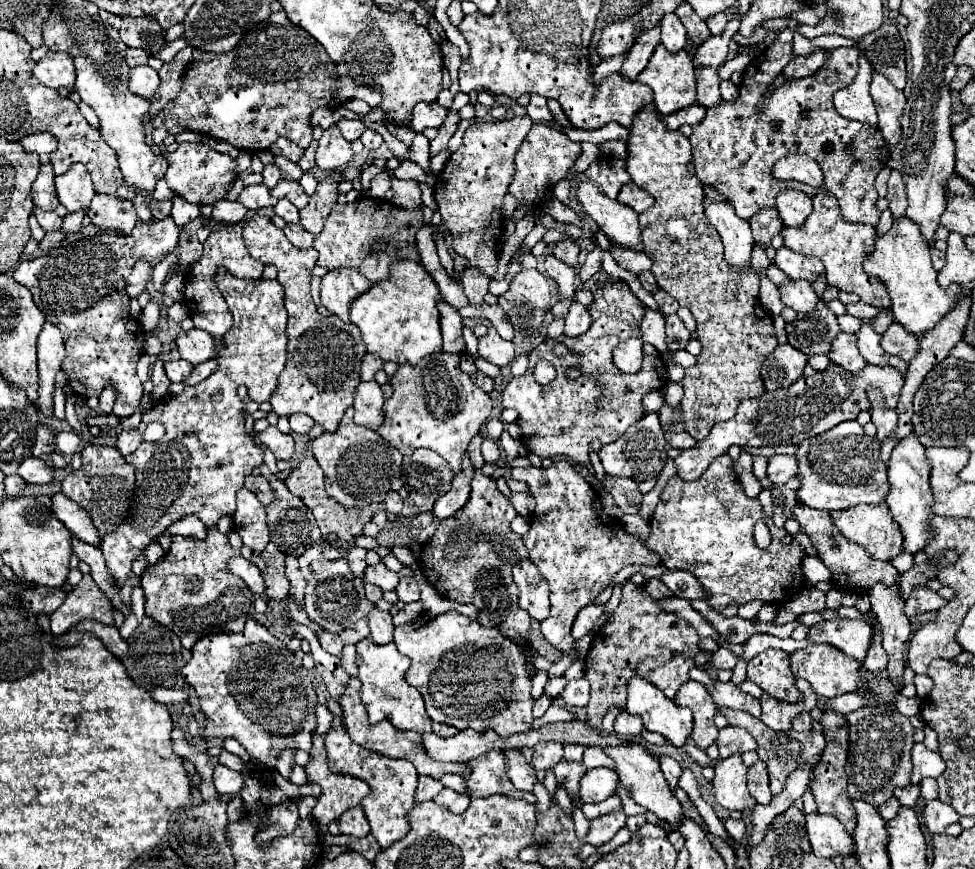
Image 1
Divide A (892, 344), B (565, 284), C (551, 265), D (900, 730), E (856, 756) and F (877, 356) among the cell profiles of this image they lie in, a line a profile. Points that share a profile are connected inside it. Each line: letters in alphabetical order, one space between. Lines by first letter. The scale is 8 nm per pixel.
A
B C
D E
F

